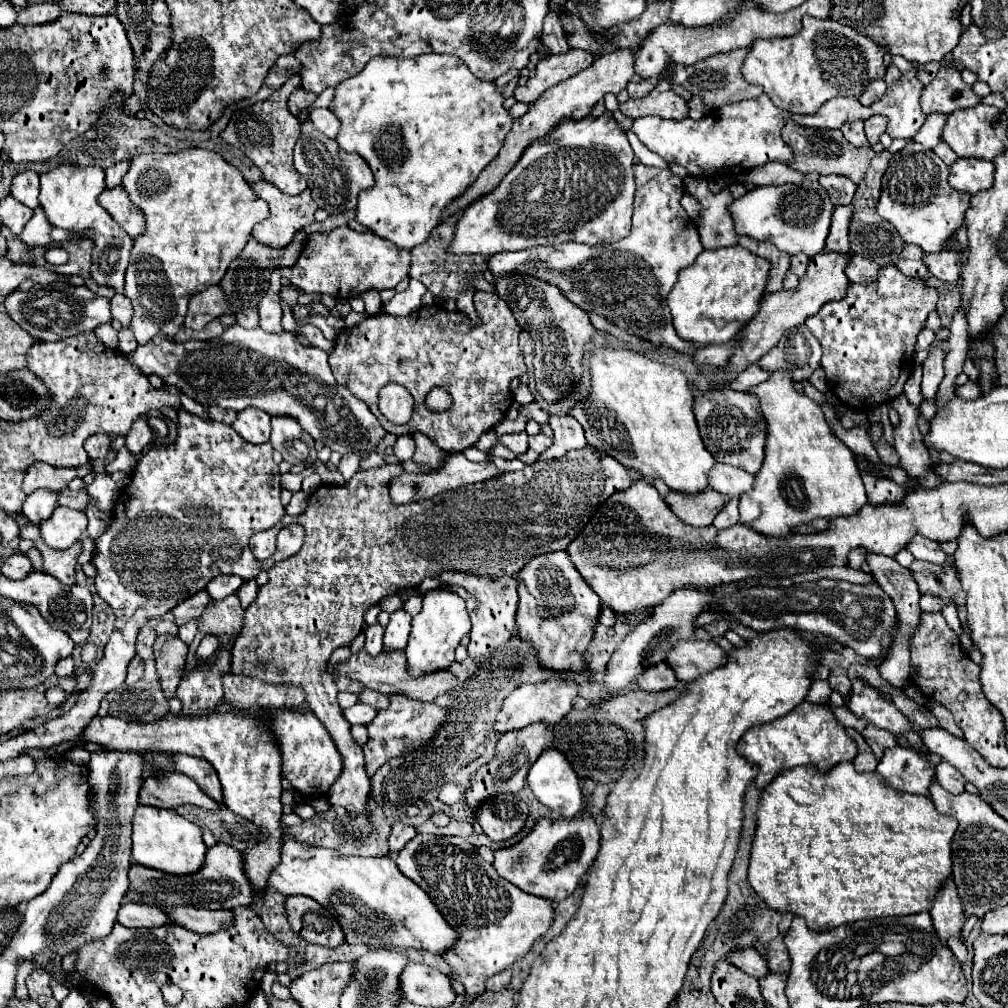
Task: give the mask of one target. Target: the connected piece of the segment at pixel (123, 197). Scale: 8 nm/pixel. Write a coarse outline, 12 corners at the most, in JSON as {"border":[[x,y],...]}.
{"border":[[105,188],[97,202],[137,238],[145,218],[127,192]]}

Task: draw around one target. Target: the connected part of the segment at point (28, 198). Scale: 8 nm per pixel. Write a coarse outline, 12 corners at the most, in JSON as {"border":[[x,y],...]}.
{"border":[[19,172],[11,196],[29,208],[39,208],[39,176]]}

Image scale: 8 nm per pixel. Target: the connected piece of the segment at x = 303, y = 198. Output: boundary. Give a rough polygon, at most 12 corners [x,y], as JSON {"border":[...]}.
{"border":[[253,182],[269,204],[269,218],[251,236],[271,248],[285,248],[315,220],[309,190],[291,196],[277,186]]}

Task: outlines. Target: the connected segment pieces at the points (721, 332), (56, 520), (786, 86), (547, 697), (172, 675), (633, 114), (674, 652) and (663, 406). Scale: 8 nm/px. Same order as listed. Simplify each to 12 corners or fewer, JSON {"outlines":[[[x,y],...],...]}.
{"outlines":[[[703,250],[667,296],[679,338],[725,344],[757,314],[769,262]],[[63,506],[39,524],[45,544],[73,546],[87,528],[85,512]],[[805,16],[755,40],[741,72],[789,114],[859,96],[885,50]],[[571,680],[515,688],[495,732],[555,726],[577,696]],[[159,636],[155,662],[171,700],[187,664],[187,644]],[[669,80],[641,100],[629,98],[619,110],[633,120],[659,116],[687,118],[687,102]],[[683,640],[663,660],[679,682],[725,664],[715,642]],[[595,348],[571,416],[647,482],[695,494],[715,460],[681,370]]]}

